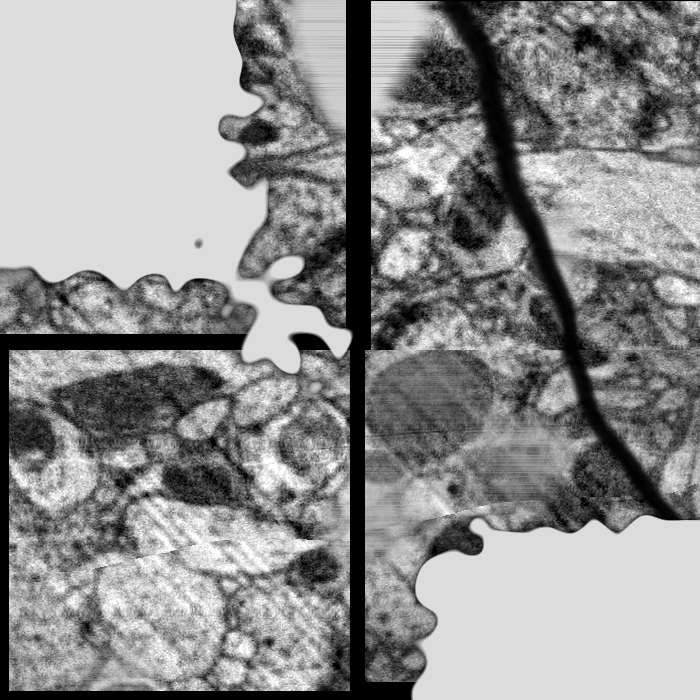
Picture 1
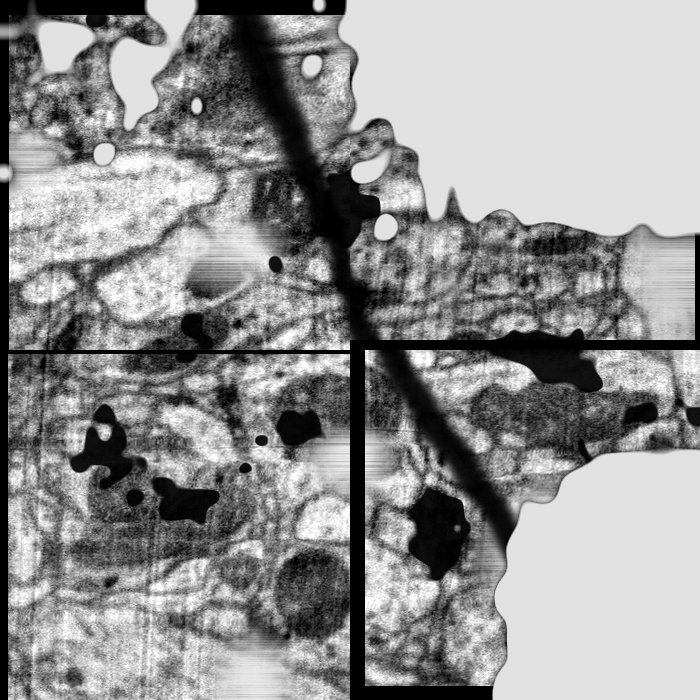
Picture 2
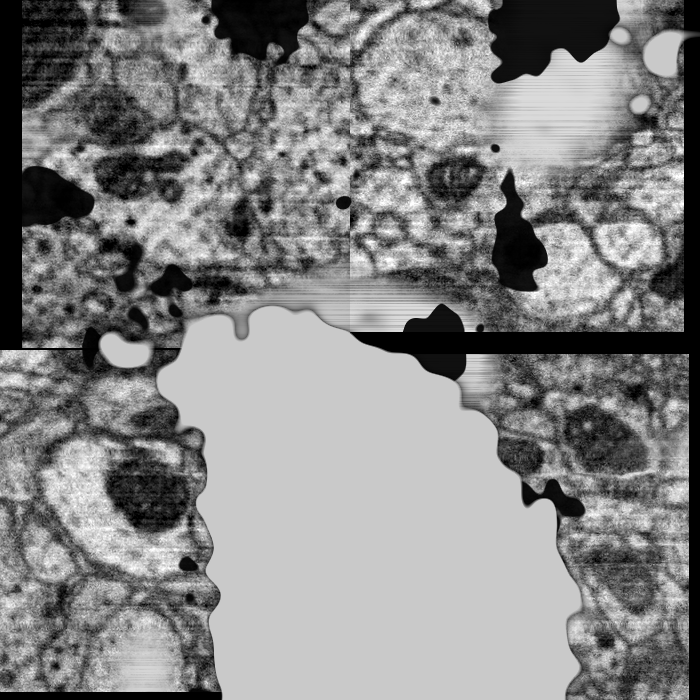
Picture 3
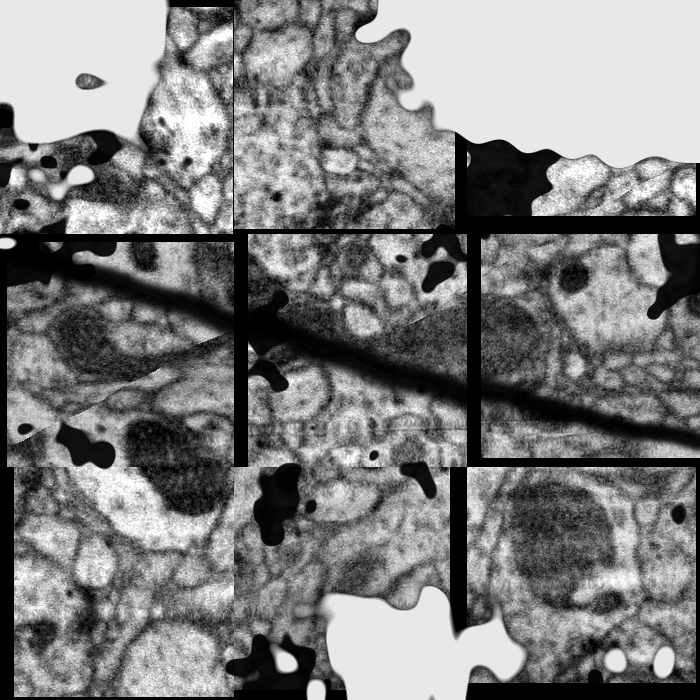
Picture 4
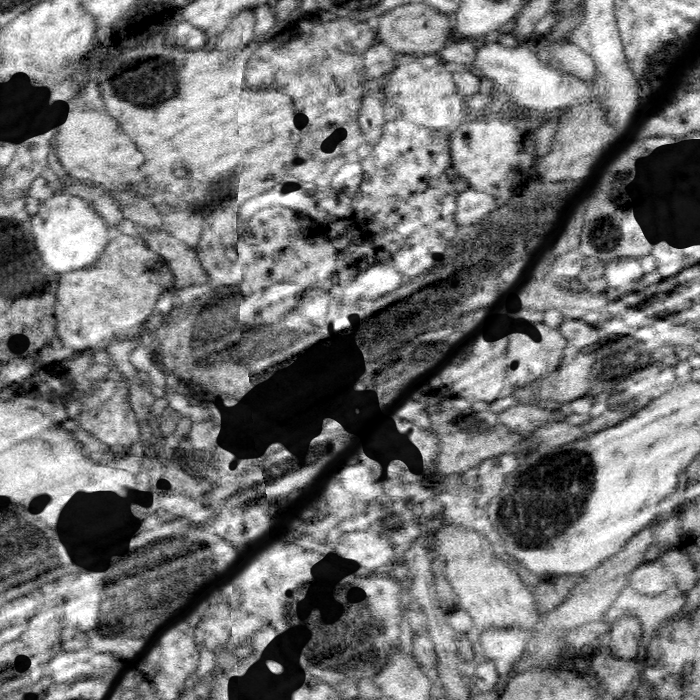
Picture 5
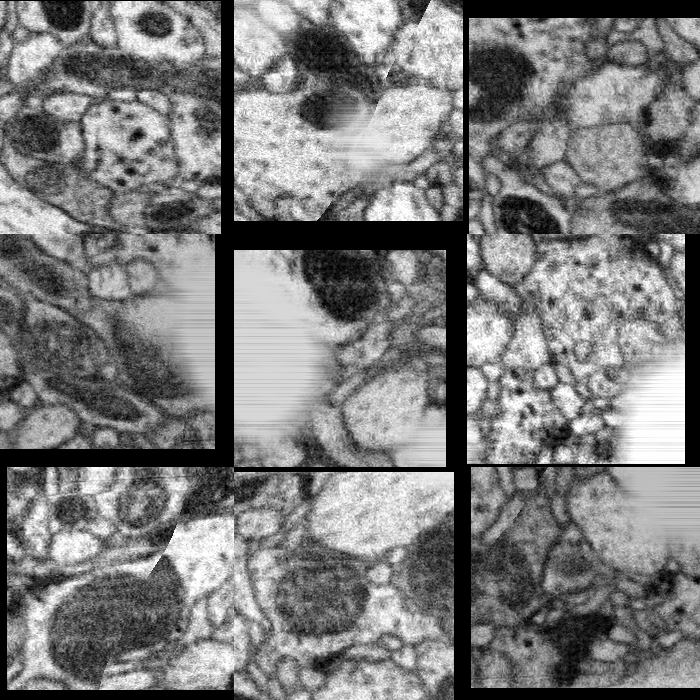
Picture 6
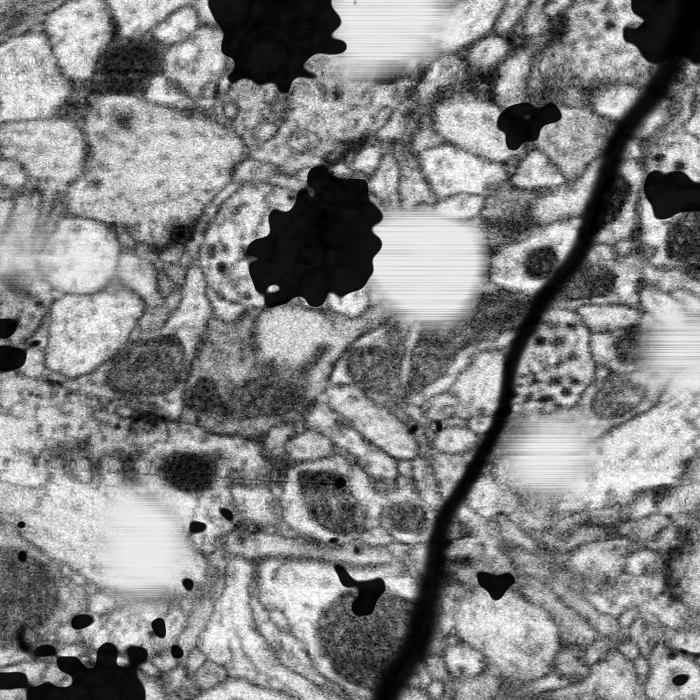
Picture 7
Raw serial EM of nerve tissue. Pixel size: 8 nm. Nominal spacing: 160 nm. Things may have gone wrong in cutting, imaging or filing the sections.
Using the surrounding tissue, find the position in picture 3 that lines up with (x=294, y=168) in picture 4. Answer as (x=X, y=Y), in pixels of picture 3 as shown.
(x=346, y=148)

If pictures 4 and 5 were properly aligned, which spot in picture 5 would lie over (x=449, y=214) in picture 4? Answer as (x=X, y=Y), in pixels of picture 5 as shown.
(x=227, y=185)

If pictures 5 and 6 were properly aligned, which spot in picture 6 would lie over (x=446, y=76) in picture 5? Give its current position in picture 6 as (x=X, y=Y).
(x=477, y=290)

